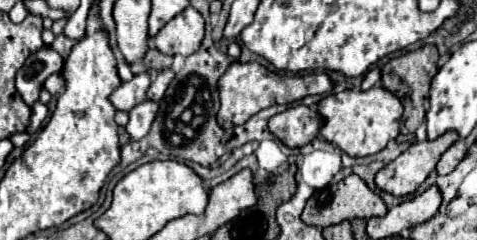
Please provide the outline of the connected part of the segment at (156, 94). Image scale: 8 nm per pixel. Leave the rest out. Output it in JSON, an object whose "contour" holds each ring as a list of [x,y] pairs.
{"contour":[[[163,69],[159,71],[159,75],[155,77],[155,81],[151,83],[149,91],[147,91],[147,99],[153,99],[153,101],[159,101],[167,89],[167,85],[171,83],[171,79],[175,77],[175,71],[173,69]]]}

